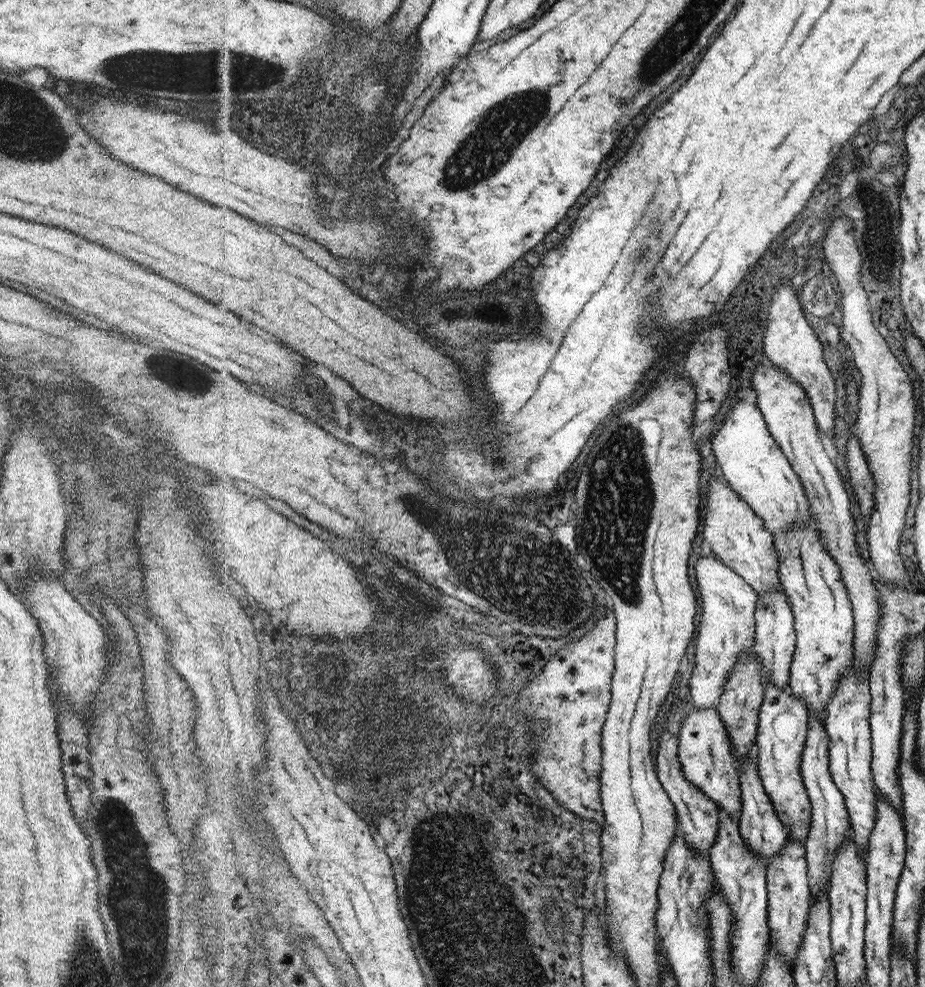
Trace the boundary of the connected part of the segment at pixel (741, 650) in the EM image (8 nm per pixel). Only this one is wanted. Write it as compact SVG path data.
M705 553L705 557L700 557L698 562L696 563L696 578L698 579L698 586L700 587L701 594L701 623L700 623L700 634L698 634L698 639L696 640L696 666L691 672L690 677L690 693L693 698L693 704L697 708L714 708L719 705L721 701L721 697L725 692L725 684L729 680L729 676L733 670L735 670L735 666L737 662L739 662L739 658L745 654L745 652L749 652L753 650L755 645L755 633L756 633L756 612L757 612L757 602L760 601L760 594L748 583L742 575L736 574L736 571L732 570L731 567L726 566L722 561L718 561L718 559L714 559L714 557L707 557L707 553Z

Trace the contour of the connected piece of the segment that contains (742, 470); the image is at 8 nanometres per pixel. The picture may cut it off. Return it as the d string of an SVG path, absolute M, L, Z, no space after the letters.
M747 401L736 402L732 413L722 422L714 436L712 448L718 470L730 487L750 505L774 535L795 522L807 520L811 514L803 481L796 474L786 452L775 441L758 406Z

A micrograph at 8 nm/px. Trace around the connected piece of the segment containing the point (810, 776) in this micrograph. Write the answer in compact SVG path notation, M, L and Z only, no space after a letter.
M810 714L807 721L807 739L802 753L801 773L811 805L811 827L805 842L807 848L808 868L810 868L811 897L818 895L819 890L828 890L831 887L832 863L836 859L838 849L846 841L846 833L851 824L843 794L834 784L829 769L829 736L825 729L825 718L817 714Z

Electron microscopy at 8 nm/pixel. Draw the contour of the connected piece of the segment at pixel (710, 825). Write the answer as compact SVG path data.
M671 717L672 724L669 724L666 731L662 728L659 737L658 754L656 754L656 766L659 771L659 781L663 783L668 796L675 804L677 818L679 820L678 831L687 840L688 847L692 847L694 853L698 855L708 855L716 843L716 835L720 828L719 808L715 802L711 801L694 782L683 774L683 765L679 761L679 737L676 730L676 722Z

